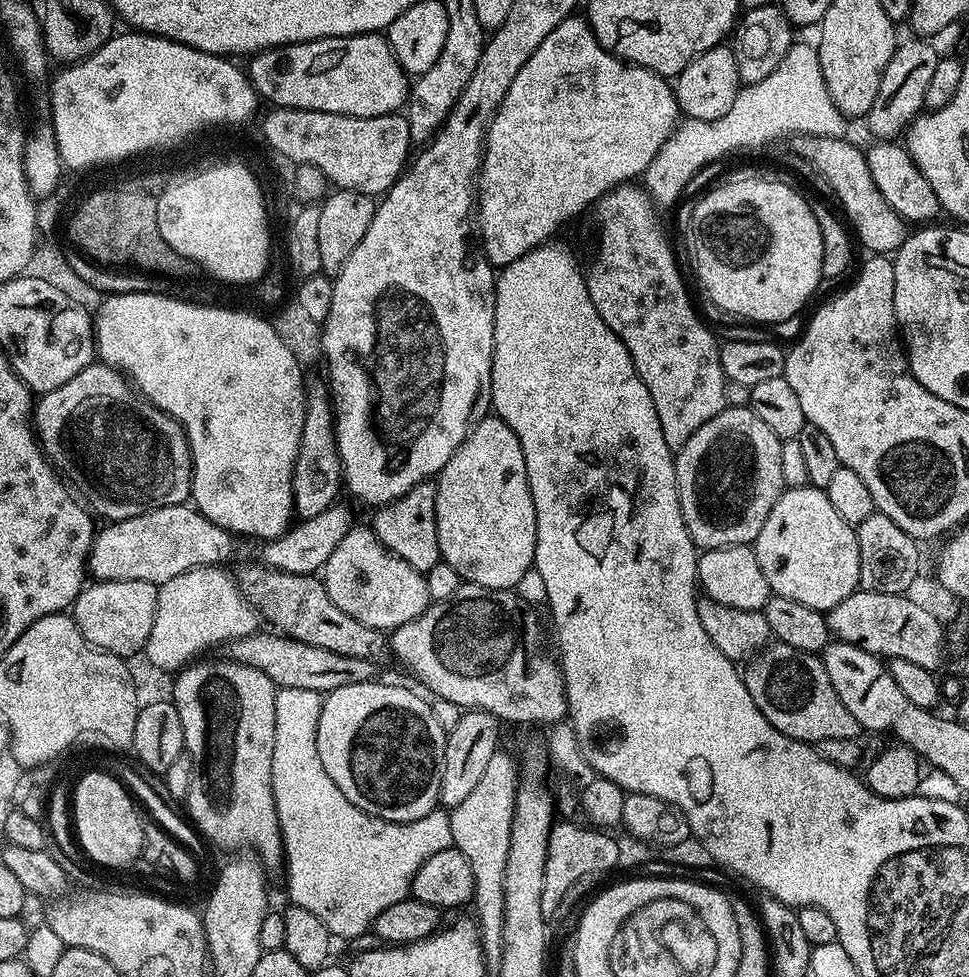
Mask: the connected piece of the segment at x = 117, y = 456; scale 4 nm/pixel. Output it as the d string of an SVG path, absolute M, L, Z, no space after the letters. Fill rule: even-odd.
M103 362L88 364L81 372L74 374L74 378L70 378L70 382L58 386L58 390L50 390L49 392L43 393L34 404L34 431L40 447L44 450L44 455L48 458L48 463L56 469L57 473L65 474L64 472L68 472L69 477L67 476L67 479L69 481L72 479L76 483L77 489L75 488L75 491L77 493L85 491L85 497L83 496L83 499L86 501L87 507L99 519L101 516L104 522L115 522L125 520L126 518L134 518L138 514L149 512L155 508L170 506L171 504L183 504L191 497L192 455L190 454L188 439L186 438L183 427L171 426L172 428L160 428L160 419L162 419L160 409L154 407L147 399L138 398L137 393L134 391L131 383L126 379L124 373L117 372L116 369Z

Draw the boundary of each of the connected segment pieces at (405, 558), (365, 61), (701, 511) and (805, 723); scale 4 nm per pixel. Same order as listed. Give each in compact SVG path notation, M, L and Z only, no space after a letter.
M425 482L414 486L402 498L392 504L375 509L376 516L370 527L380 541L402 562L408 562L419 572L429 572L434 565L441 563L438 546L438 522L436 521L436 485Z
M363 32L353 36L327 36L321 40L307 40L304 44L285 44L282 48L269 48L267 52L257 52L247 61L246 75L252 89L255 90L257 97L261 101L269 100L269 105L278 108L301 108L311 112L329 112L339 116L357 116L358 118L374 118L375 116L391 116L399 113L405 107L408 93L410 91L410 77L404 68L398 62L398 58L392 52L388 44L387 35L379 32Z
M726 406L718 415L710 418L710 422L706 422L706 426L698 426L698 430L694 430L694 434L690 434L690 438L686 438L684 445L675 453L674 459L676 461L676 489L682 518L686 522L686 530L690 534L690 538L700 550L729 548L735 544L751 545L758 538L774 502L778 502L780 495L786 491L782 478L782 441L776 437L774 430L770 430L770 426L766 426L766 422L762 422L762 418L755 416L751 407L730 408Z
M769 642L743 665L742 675L754 706L762 710L766 722L787 737L815 745L822 738L850 738L856 740L862 729L859 722L842 706L842 698L830 686L823 659L815 652L794 650L779 642Z

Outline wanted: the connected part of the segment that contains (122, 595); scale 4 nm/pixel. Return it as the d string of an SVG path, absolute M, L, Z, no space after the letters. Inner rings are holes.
M96 580L81 588L80 593L76 595L76 603L70 609L70 615L75 620L78 630L88 639L93 648L131 658L135 652L143 653L146 642L150 638L156 613L157 591L157 585L141 580Z

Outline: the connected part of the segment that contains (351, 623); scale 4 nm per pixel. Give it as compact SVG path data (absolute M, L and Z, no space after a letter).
M263 563L248 564L234 579L240 586L251 608L255 608L261 621L269 620L277 633L301 640L304 644L330 650L350 658L362 658L373 662L386 652L386 636L381 629L368 628L358 618L350 618L343 610L338 610L326 594L323 579L315 575L286 574L273 568L265 568Z

